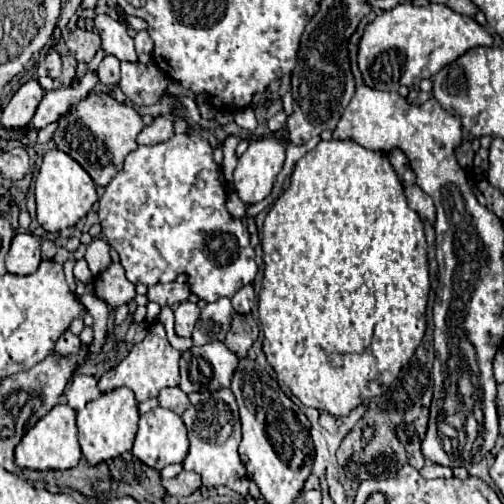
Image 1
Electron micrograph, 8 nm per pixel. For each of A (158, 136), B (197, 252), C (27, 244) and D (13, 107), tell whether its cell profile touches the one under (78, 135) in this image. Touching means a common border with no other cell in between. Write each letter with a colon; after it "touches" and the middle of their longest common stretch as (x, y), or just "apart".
A: touches (137, 135)
B: touches (120, 168)
C: apart
D: apart

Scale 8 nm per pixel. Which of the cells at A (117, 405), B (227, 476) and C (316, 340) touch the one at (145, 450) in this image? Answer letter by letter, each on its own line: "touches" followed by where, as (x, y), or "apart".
A: touches (136, 432)
B: touches (187, 437)
C: apart

